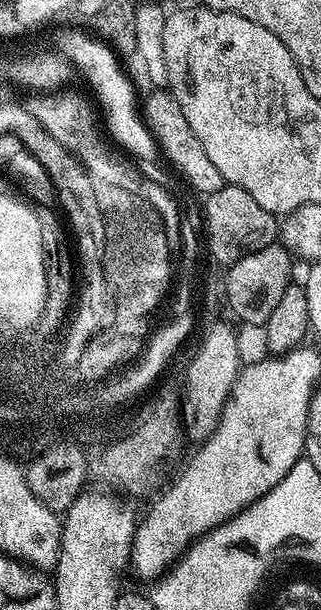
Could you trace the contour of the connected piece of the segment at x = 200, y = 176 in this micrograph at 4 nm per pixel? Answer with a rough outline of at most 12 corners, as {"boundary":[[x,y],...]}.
{"boundary":[[170,90],[141,114],[156,148],[203,197],[225,185]]}

